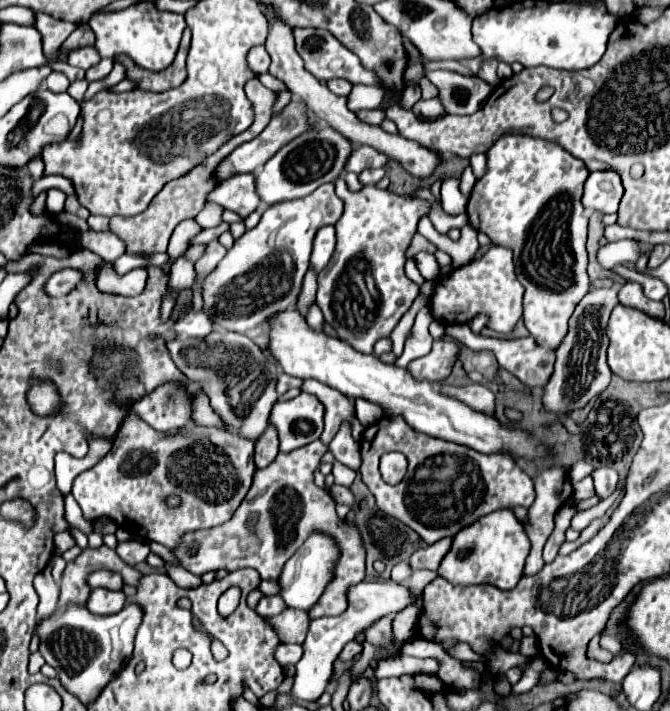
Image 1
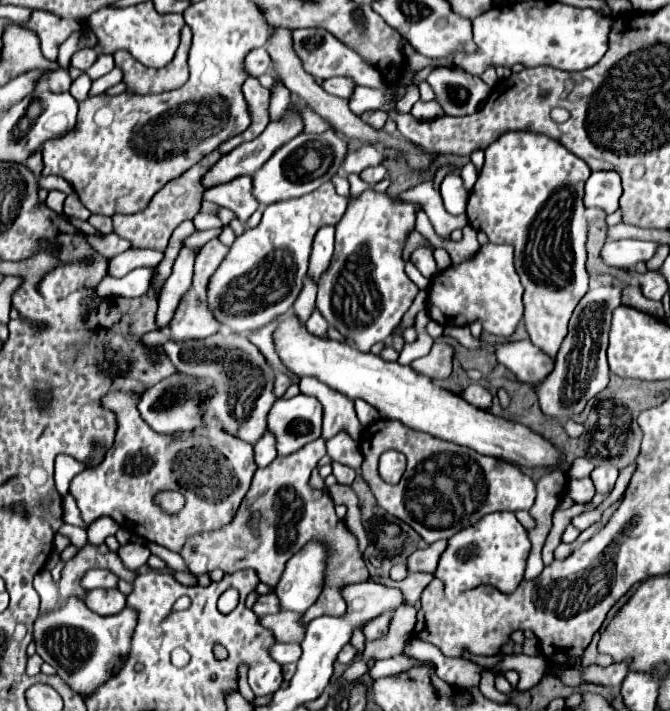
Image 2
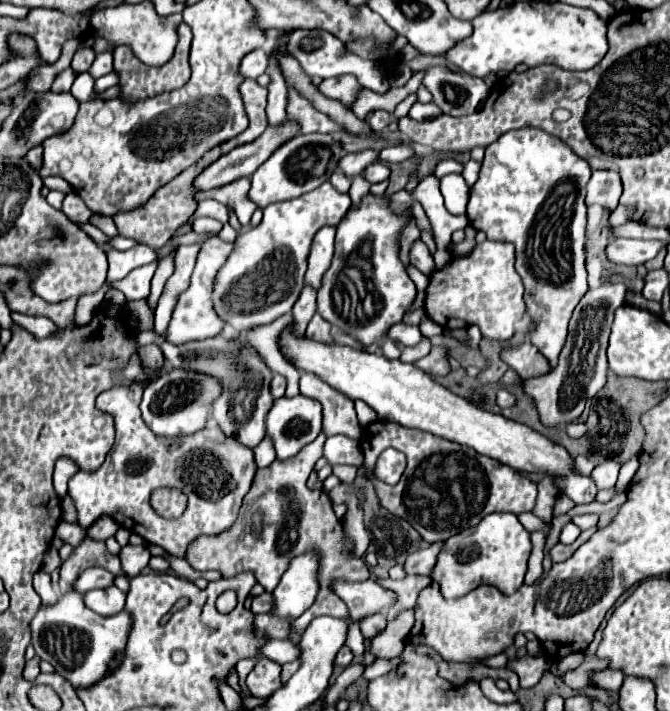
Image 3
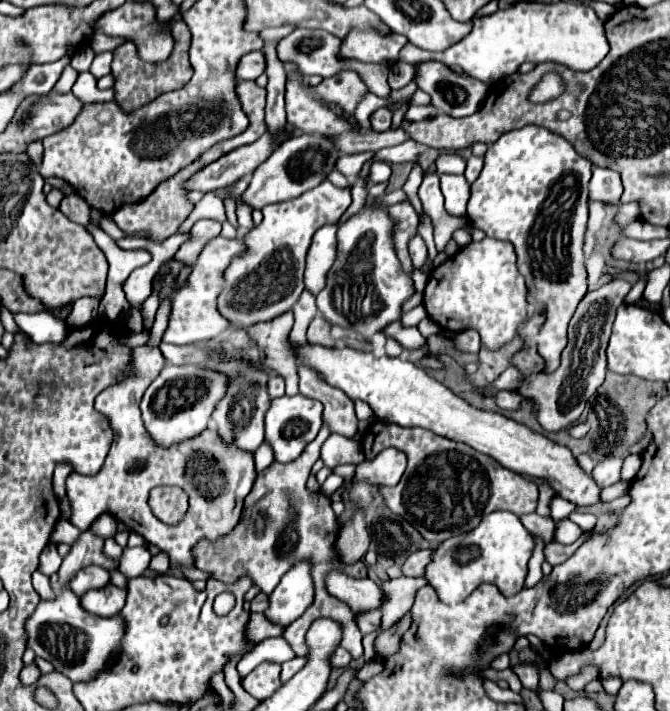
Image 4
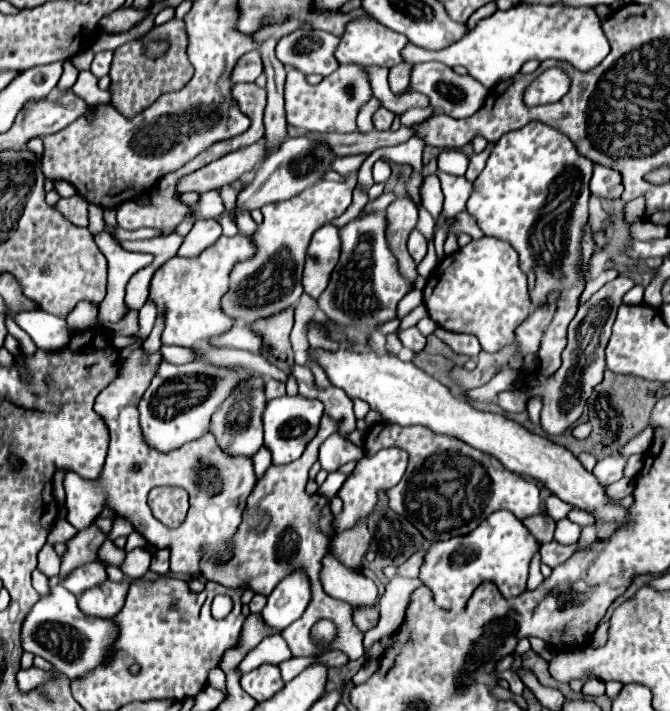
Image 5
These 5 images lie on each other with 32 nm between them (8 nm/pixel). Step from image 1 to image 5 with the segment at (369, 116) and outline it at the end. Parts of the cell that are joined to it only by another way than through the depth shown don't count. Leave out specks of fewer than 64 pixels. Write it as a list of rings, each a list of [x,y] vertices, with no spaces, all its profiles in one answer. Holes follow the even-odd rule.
[[[378,108],[376,114],[372,116],[372,122],[374,122],[376,130],[390,130],[392,120],[394,120],[394,114],[390,110],[386,110],[386,108]]]

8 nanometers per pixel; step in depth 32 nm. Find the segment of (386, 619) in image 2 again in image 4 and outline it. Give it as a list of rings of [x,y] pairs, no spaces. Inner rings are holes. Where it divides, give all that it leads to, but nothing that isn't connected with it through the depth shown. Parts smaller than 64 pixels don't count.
[[[366,612],[366,616],[358,616],[356,624],[364,634],[370,634],[380,628],[382,622],[382,612]]]

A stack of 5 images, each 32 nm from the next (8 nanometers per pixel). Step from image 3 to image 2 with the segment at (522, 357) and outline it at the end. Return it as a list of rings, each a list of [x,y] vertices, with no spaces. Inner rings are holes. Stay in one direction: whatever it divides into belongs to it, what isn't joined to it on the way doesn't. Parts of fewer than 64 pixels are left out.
[[[530,338],[494,344],[496,358],[524,384],[540,384],[554,368],[554,360],[532,344]]]

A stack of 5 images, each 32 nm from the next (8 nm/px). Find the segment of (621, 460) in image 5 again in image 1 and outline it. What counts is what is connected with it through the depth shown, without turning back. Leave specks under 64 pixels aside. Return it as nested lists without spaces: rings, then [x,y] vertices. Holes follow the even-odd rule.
[[[610,466],[606,468],[598,468],[592,472],[594,478],[594,486],[596,486],[596,496],[600,500],[612,496],[616,492],[616,484],[618,484],[618,472]]]

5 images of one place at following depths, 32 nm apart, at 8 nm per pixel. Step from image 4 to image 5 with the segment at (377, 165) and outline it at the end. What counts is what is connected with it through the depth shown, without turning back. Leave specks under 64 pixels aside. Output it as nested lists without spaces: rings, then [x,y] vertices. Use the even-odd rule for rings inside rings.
[[[378,160],[372,168],[372,178],[374,182],[386,182],[390,178],[390,166],[384,160]]]

